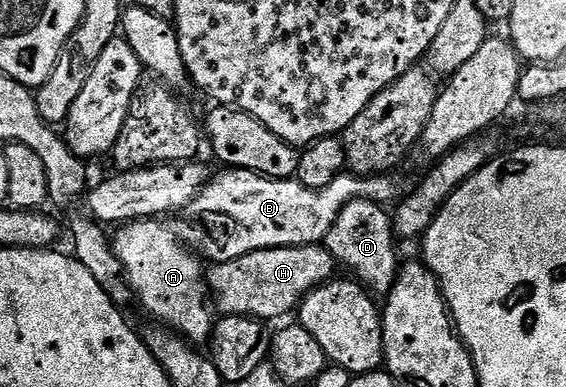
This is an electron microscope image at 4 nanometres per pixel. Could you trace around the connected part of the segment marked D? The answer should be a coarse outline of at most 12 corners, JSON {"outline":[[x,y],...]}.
{"outline":[[352,201],[323,242],[370,294],[388,295],[399,260],[386,206]]}

